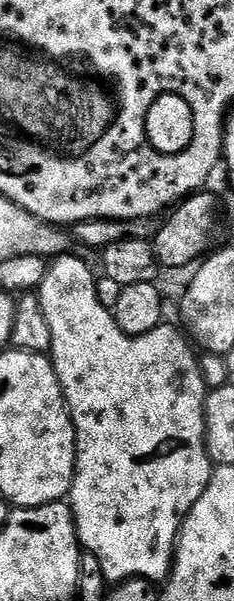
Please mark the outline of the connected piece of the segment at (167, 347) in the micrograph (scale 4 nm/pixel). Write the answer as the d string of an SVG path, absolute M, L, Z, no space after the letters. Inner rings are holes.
M68 252L52 261L47 267L47 274L43 277L43 282L37 287L37 293L41 300L41 308L45 312L45 320L49 320L49 332L51 333L51 348L49 357L55 366L57 372L57 380L63 389L63 395L67 401L67 411L71 413L71 423L75 429L75 479L71 485L71 493L69 495L69 505L71 514L75 518L75 531L79 537L79 545L84 551L93 556L97 556L97 560L101 564L101 572L103 577L107 579L108 583L118 584L127 581L128 578L144 578L147 582L152 584L163 584L171 577L171 567L175 565L175 548L179 540L179 531L181 524L187 519L188 512L193 508L193 504L197 504L197 500L201 500L201 496L205 492L205 488L211 479L211 472L213 463L211 457L207 454L207 396L208 388L205 380L201 376L201 368L199 367L200 355L197 353L196 347L189 341L188 335L184 333L178 325L167 326L168 324L161 324L157 328L153 328L153 332L145 332L141 336L129 336L125 332L121 332L121 328L117 324L114 313L105 308L105 304L101 304L101 300L97 300L97 288L95 287L97 281L97 274L90 270L85 263L79 258L74 258L74 253Z

